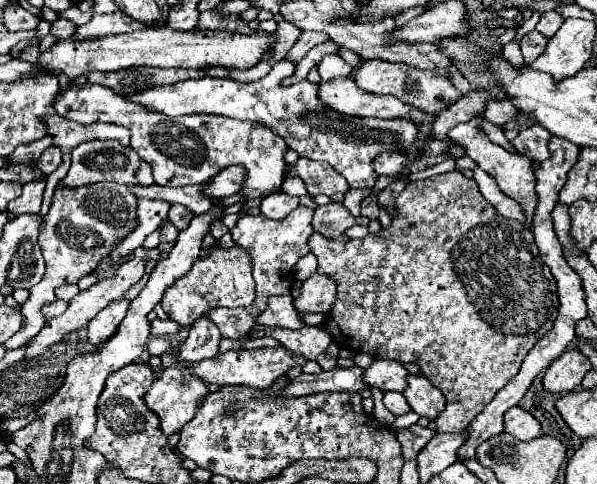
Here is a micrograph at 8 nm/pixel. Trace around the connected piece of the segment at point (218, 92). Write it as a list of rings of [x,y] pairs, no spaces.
[[[284,58],[277,62],[271,71],[251,84],[241,84],[235,80],[215,80],[215,78],[199,78],[199,80],[181,80],[169,86],[153,86],[141,92],[133,94],[123,94],[129,102],[135,102],[143,106],[149,112],[161,112],[167,116],[183,116],[183,114],[219,114],[219,116],[229,116],[237,120],[251,120],[267,126],[273,130],[277,136],[285,140],[285,144],[295,150],[301,158],[317,160],[317,162],[327,162],[333,166],[347,182],[351,188],[373,188],[377,182],[377,174],[371,166],[371,158],[383,150],[407,150],[411,144],[415,144],[417,136],[417,126],[407,120],[407,118],[397,118],[397,120],[375,120],[375,118],[339,118],[339,114],[323,114],[319,110],[319,102],[315,102],[315,90],[317,84],[311,84],[309,80],[301,80],[291,86],[281,86],[283,78],[291,76],[295,71],[295,65]]]

